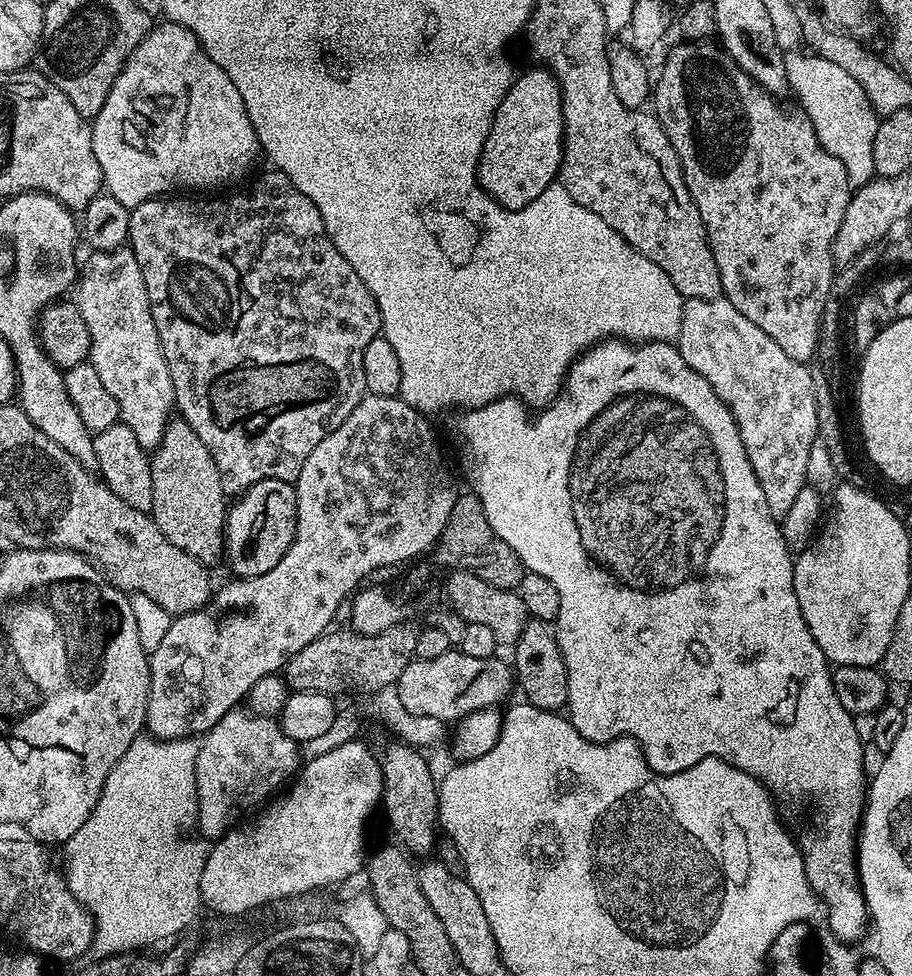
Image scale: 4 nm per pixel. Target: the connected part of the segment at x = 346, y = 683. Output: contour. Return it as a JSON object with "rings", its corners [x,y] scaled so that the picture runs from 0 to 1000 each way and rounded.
{"rings":[[[442,641],[419,645],[419,650],[406,650],[405,652],[396,652],[389,645],[368,647],[361,645],[355,651],[344,654],[344,658],[340,658],[340,662],[327,666],[327,670],[322,670],[322,674],[318,674],[311,681],[309,692],[320,709],[370,711],[368,709],[378,705],[382,709],[395,708],[401,709],[400,711],[409,711],[419,707],[420,704],[434,702],[436,695],[441,695],[441,686],[445,686],[450,675],[450,648],[447,652],[447,648]]]}

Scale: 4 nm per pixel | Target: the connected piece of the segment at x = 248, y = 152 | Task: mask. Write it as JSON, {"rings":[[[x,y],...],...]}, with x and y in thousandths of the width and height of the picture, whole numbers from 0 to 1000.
{"rings":[[[179,23],[163,32],[160,40],[136,65],[116,109],[100,124],[103,162],[107,162],[117,198],[140,214],[161,205],[191,199],[193,195],[232,195],[265,179],[286,159],[283,137],[270,117],[252,76],[226,55],[217,39],[204,27]]]}

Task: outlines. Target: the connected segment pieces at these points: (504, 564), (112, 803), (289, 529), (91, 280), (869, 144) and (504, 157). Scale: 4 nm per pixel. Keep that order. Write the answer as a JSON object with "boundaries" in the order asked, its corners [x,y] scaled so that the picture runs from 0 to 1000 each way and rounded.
{"boundaries":[[[[504,506],[493,524],[493,531],[489,532],[488,542],[485,543],[478,555],[476,571],[487,584],[514,586],[529,596],[537,596],[537,600],[546,600],[564,605],[572,596],[576,580],[555,555],[542,547],[542,539],[533,531],[533,523],[529,523],[529,514],[521,506]]],[[[166,752],[150,754],[147,760],[143,760],[138,773],[134,773],[134,777],[129,777],[125,789],[121,789],[121,793],[112,805],[112,814],[107,818],[99,838],[94,838],[94,842],[90,842],[86,855],[81,855],[81,859],[77,859],[68,867],[68,873],[75,880],[71,885],[68,885],[70,901],[73,902],[75,910],[81,916],[83,922],[95,931],[105,947],[104,959],[101,962],[99,973],[106,983],[115,980],[143,977],[151,971],[182,963],[206,950],[217,932],[220,933],[220,900],[228,865],[223,858],[217,856],[215,843],[215,778],[218,768],[218,761],[211,756],[172,758]]],[[[314,492],[279,494],[279,498],[258,509],[250,520],[250,531],[246,534],[246,570],[248,578],[250,574],[251,580],[254,581],[253,589],[259,592],[271,592],[292,588],[292,584],[300,584],[300,580],[309,576],[309,568],[314,568],[314,564],[318,564],[322,555],[326,527],[325,502]]],[[[144,253],[123,258],[102,257],[100,261],[81,295],[81,310],[90,318],[90,326],[94,326],[94,338],[99,338],[96,369],[107,379],[112,395],[129,412],[132,430],[147,441],[147,449],[151,449],[159,461],[170,461],[190,425],[193,405],[175,358],[160,289]]],[[[864,51],[860,54],[867,97],[877,101],[874,102],[876,110],[888,121],[899,149],[914,158],[914,162],[919,162],[923,170],[928,170],[928,182],[934,188],[935,194],[941,194],[961,180],[957,149],[966,120],[958,113],[954,100],[950,100],[950,92],[945,92],[945,88],[941,88],[941,84],[936,84],[935,78],[928,76],[923,68],[882,53]]],[[[587,68],[580,74],[575,74],[563,81],[559,92],[555,96],[555,100],[550,100],[550,105],[546,109],[546,113],[542,117],[542,125],[537,129],[537,137],[533,141],[533,145],[529,150],[529,158],[526,166],[522,169],[522,180],[526,183],[526,191],[531,194],[531,198],[541,201],[542,204],[550,210],[552,213],[576,213],[579,209],[587,209],[600,198],[601,194],[606,192],[607,185],[614,178],[614,167],[617,164],[617,132],[618,118],[616,117],[616,105],[614,100],[614,86],[611,85],[610,79],[595,68]]]]}

